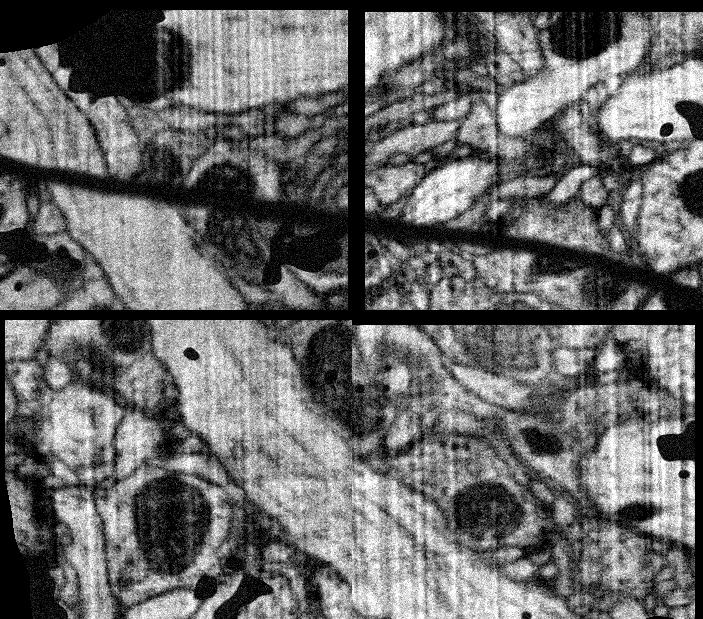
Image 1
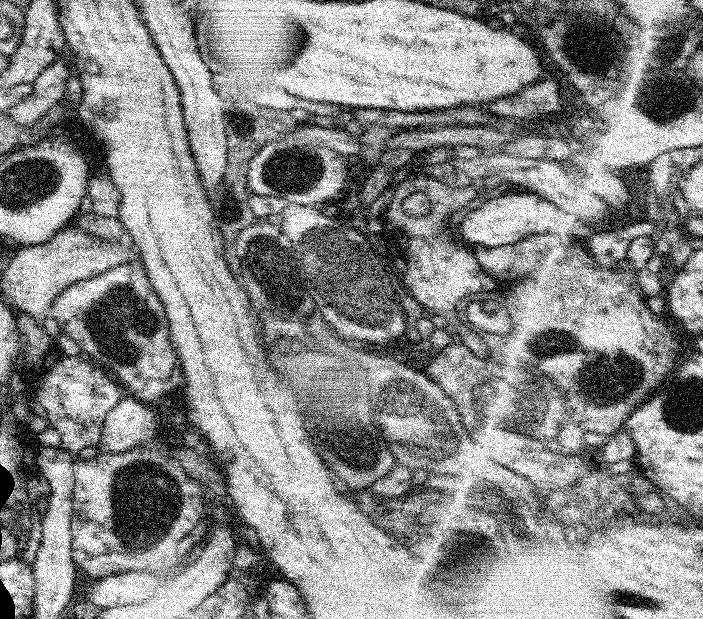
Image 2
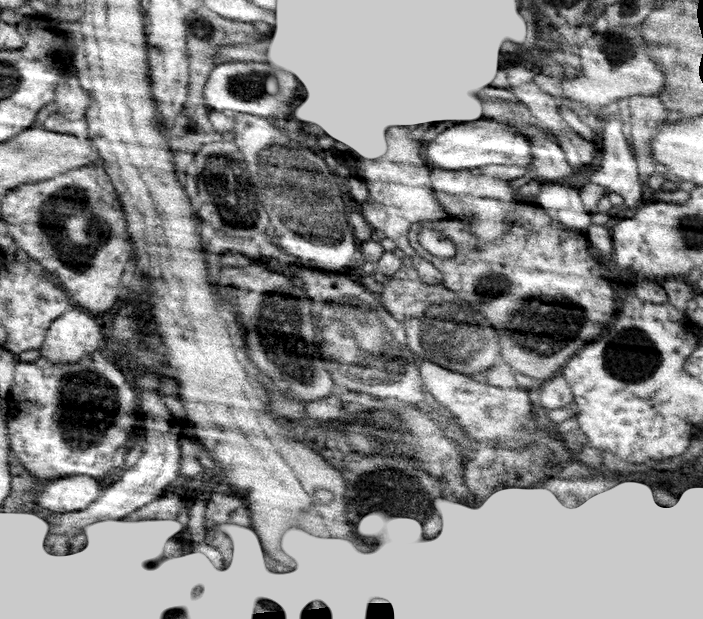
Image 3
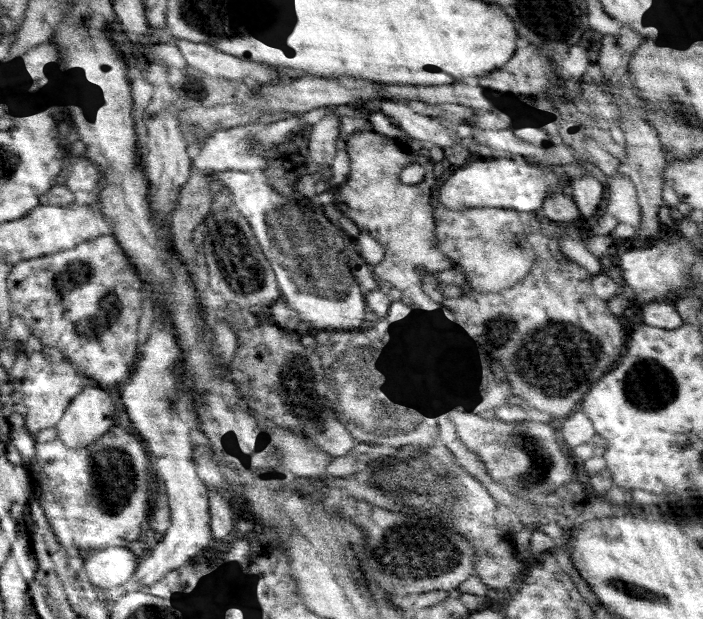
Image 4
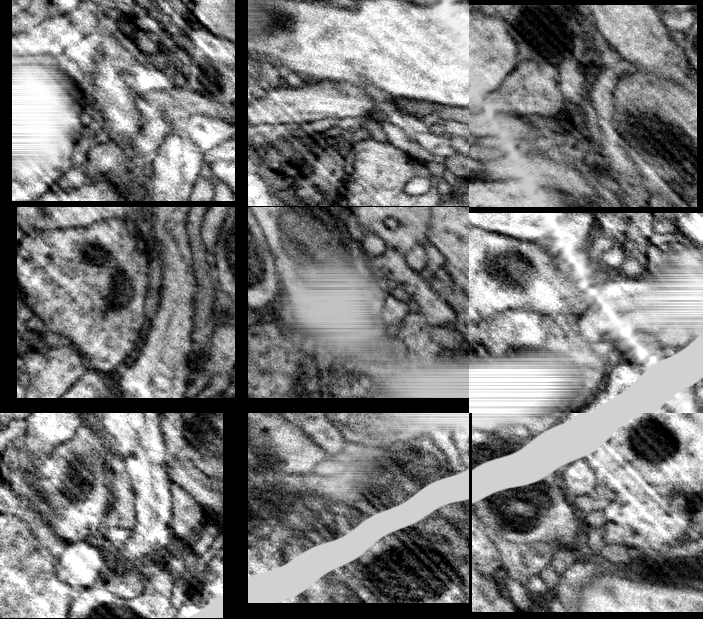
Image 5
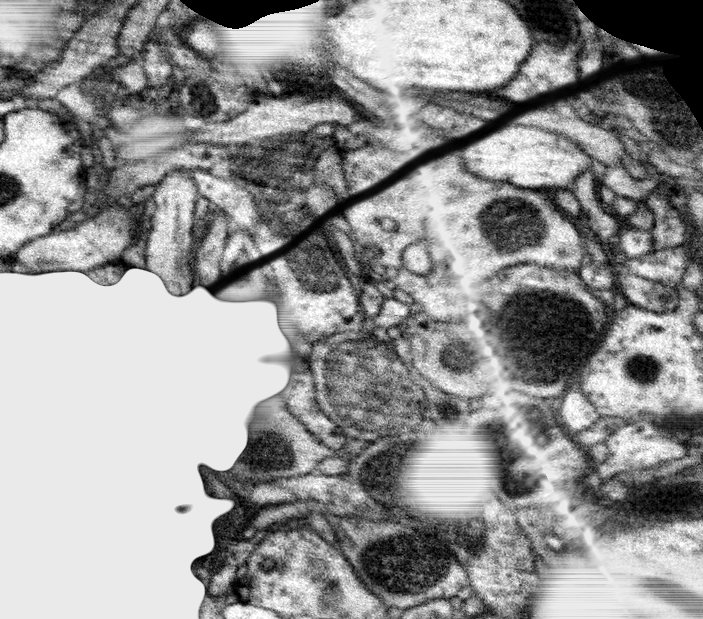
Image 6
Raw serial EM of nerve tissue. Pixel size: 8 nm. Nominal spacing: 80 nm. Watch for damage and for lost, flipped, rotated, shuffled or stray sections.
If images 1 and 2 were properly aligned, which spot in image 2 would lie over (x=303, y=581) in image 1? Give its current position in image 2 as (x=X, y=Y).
(x=259, y=594)

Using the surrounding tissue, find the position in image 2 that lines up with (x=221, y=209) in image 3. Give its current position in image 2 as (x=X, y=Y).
(x=267, y=296)

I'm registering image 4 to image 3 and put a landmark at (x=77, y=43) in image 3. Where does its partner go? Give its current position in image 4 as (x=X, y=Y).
(x=73, y=117)

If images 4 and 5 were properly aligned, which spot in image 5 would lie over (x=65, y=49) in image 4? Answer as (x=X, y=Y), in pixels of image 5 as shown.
(x=79, y=25)

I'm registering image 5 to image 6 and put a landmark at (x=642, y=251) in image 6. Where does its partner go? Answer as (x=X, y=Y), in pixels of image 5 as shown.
(x=632, y=302)

